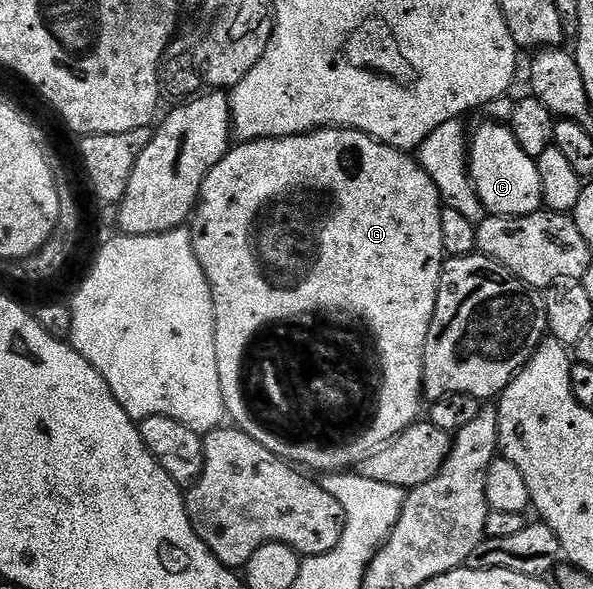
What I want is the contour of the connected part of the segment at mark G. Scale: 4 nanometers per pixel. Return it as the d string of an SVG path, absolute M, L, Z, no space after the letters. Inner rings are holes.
M316 129L313 133L301 133L295 137L269 137L263 141L244 141L235 144L231 148L230 152L227 153L224 159L220 159L220 163L216 163L216 167L212 167L210 174L204 179L202 184L202 195L198 198L198 204L196 206L196 212L192 217L192 236L194 238L194 250L196 251L196 259L200 259L200 267L204 271L204 275L208 279L210 284L210 290L212 291L212 303L214 304L214 326L216 327L216 371L220 371L220 391L224 395L224 403L226 404L226 412L228 414L229 420L233 422L237 428L245 431L250 437L256 439L256 443L261 445L267 445L272 451L272 455L276 455L281 459L281 461L288 461L291 465L295 467L301 467L303 470L309 471L314 475L325 475L327 473L340 473L343 471L353 470L355 467L361 466L364 459L368 459L372 454L374 454L377 449L382 449L388 442L390 442L394 437L399 437L400 434L404 432L407 427L414 424L415 421L419 420L421 411L424 409L424 394L422 391L422 356L426 350L426 340L428 339L428 331L430 330L430 324L432 323L432 315L434 314L434 308L436 307L436 295L438 294L438 288L440 287L440 275L442 274L442 263L444 260L444 235L440 231L440 215L443 210L443 202L441 193L438 190L436 183L429 177L428 173L422 169L422 166L409 152L403 151L401 149L393 149L390 145L385 145L380 143L376 139L372 139L368 134L361 133L358 129ZM318 313L351 313L354 317L359 317L364 324L370 328L370 333L374 336L374 345L378 348L377 360L380 362L380 388L378 389L378 400L376 402L376 408L374 411L373 418L369 425L365 429L361 430L351 440L349 443L339 444L337 447L319 447L314 443L288 443L287 438L281 435L270 435L270 438L266 438L265 432L260 432L260 425L257 420L250 421L250 409L246 406L246 397L242 394L242 360L246 357L246 349L251 348L252 342L257 338L258 334L262 332L263 329L271 326L277 325L279 323L285 323L287 321L292 321L295 319L306 319L311 315L322 315Z

